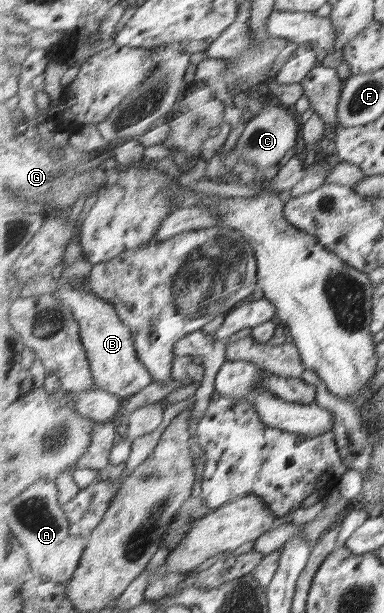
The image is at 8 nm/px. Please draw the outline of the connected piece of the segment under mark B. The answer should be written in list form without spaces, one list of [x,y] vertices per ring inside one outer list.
[[[59,285],[55,296],[73,308],[75,319],[81,324],[81,339],[92,363],[97,388],[105,388],[124,401],[155,381],[138,354],[131,326],[124,323],[115,304],[100,299],[95,293],[69,286]]]

